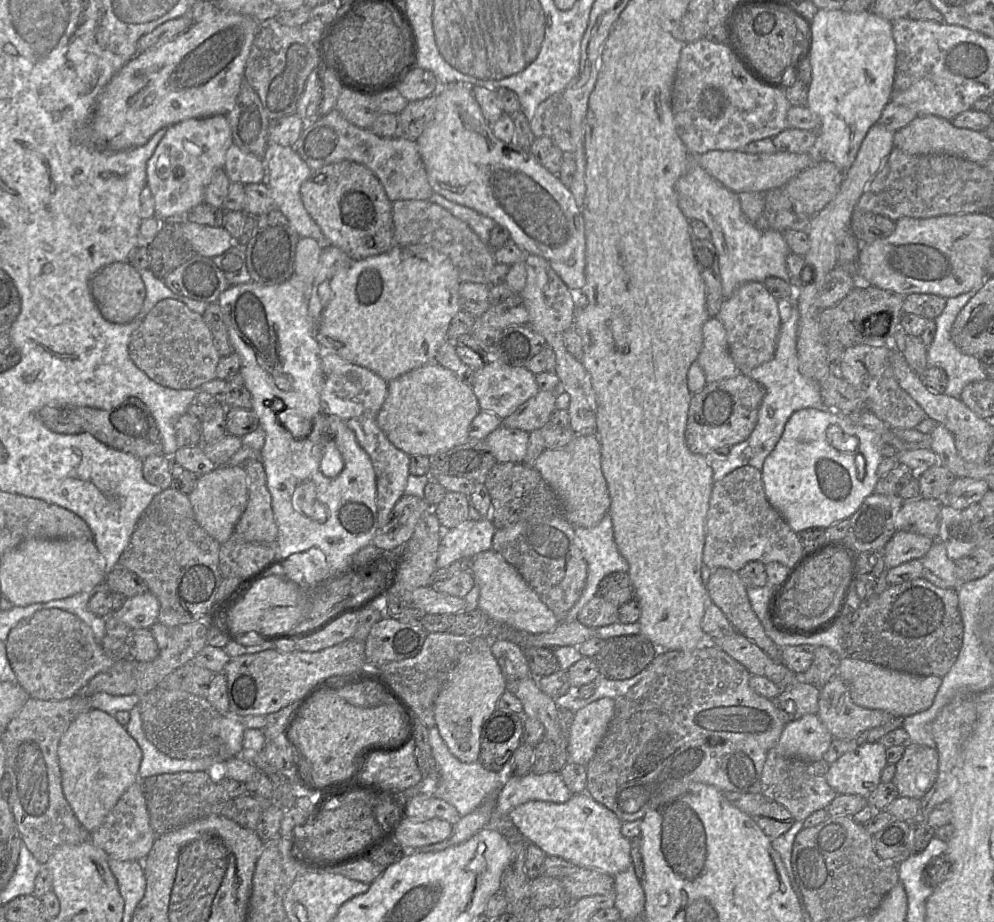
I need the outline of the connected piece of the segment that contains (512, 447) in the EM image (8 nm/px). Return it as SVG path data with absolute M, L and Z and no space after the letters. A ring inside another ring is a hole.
M500 425L485 438L485 441L498 463L523 463L529 438L530 433L527 431Z

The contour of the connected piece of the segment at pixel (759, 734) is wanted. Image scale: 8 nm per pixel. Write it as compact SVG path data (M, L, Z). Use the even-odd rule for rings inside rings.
M712 643L704 644L704 646L688 651L675 650L657 653L652 662L646 667L647 675L625 695L615 699L614 717L608 731L595 756L586 766L586 793L614 812L622 823L642 819L661 800L676 797L688 790L689 787L697 786L697 784L712 785L722 792L762 793L761 776L768 751L776 747L787 723L782 719L772 699L759 695L751 688L749 684L751 674L741 663Z

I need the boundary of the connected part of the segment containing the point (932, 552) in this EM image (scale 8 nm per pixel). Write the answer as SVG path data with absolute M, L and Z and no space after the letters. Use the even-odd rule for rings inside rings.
M935 540L921 560L922 577L940 588L957 589L959 581L955 574L954 561L948 558L943 543Z

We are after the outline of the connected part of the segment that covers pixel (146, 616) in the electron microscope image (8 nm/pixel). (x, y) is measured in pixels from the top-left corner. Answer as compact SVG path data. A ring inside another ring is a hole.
M147 591L127 599L127 601L110 615L125 623L130 629L150 628L158 619L160 602Z

